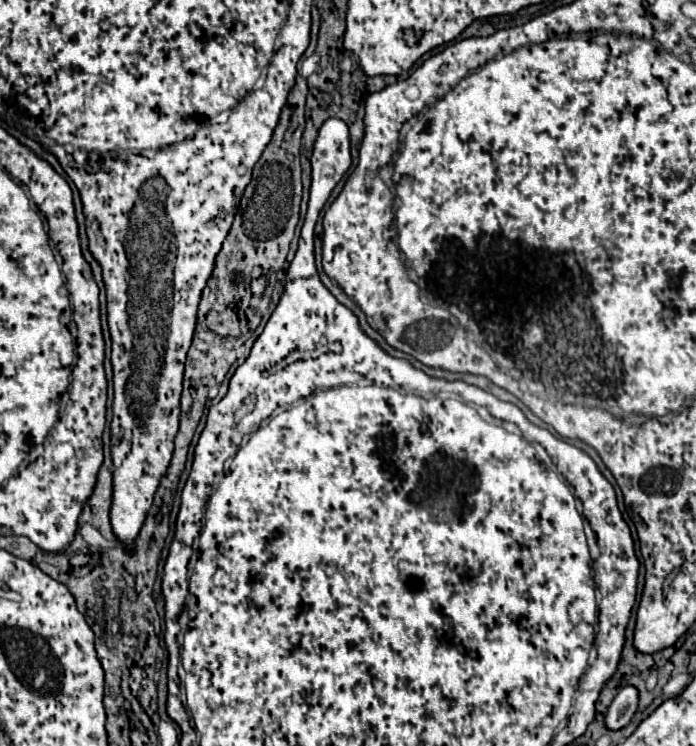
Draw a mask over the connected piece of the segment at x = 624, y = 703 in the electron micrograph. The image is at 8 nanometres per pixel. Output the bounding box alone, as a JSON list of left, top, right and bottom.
[606,685,638,729]

